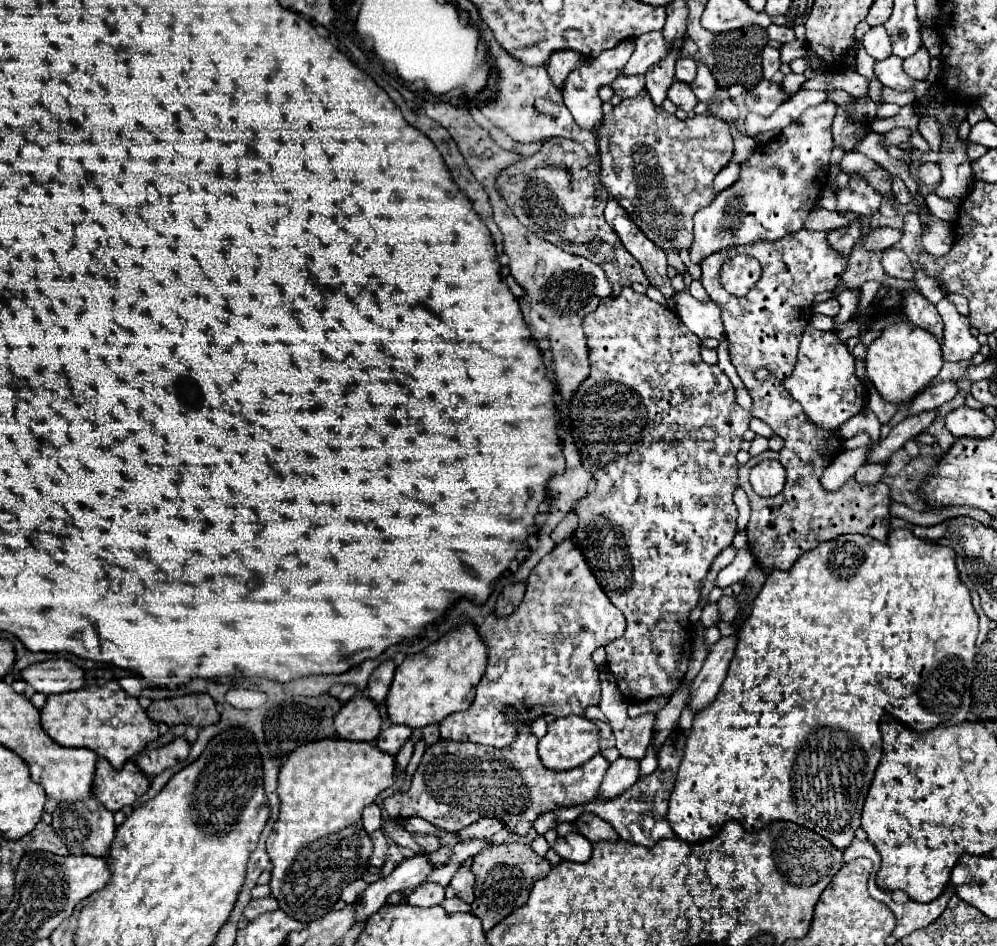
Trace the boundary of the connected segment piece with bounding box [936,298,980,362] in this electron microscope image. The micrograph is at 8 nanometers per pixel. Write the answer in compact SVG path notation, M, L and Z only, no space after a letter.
M942 298L936 304L936 308L944 320L944 342L942 342L944 360L950 360L950 362L972 360L972 356L978 352L980 344L970 334L968 318L958 314L954 304L946 298Z

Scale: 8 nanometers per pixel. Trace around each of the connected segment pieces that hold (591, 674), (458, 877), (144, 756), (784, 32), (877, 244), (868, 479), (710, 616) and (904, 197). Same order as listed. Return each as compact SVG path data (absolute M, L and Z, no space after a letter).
M570 534L532 570L518 610L506 618L486 616L478 634L488 646L486 672L476 686L472 706L440 722L440 738L504 748L518 736L514 722L504 718L510 706L520 714L520 722L530 724L544 714L582 716L588 706L600 704L598 666L592 662L592 652L624 634L624 616L604 594Z
M462 866L462 868L454 874L450 886L456 890L456 896L458 896L458 898L462 898L462 900L468 902L468 904L474 902L474 874L470 872L470 868Z
M176 738L174 742L162 746L162 748L146 748L146 750L142 750L136 756L136 764L146 776L156 776L156 774L164 772L166 768L172 768L174 764L186 760L188 754L190 754L190 744L186 748L186 740Z
M770 24L768 28L766 28L766 32L768 32L768 38L770 40L780 40L780 42L792 42L796 36L794 36L794 30L790 30L790 28L786 28L786 26L776 26L776 24Z
M882 226L872 230L866 238L864 238L864 246L866 250L886 250L890 246L894 246L898 240L902 238L902 232L890 226Z
M868 462L868 464L864 464L864 466L858 470L856 480L858 480L860 484L876 484L876 482L880 482L880 478L884 476L886 466L888 466L888 462Z
M708 604L704 610L702 610L702 624L708 628L708 626L714 626L720 622L720 614L718 614L718 608L716 604Z
M896 179L897 182L892 182L892 191L897 200L901 204L908 204L912 200L911 193L909 192L908 188L904 184L904 182L898 182L900 180Z

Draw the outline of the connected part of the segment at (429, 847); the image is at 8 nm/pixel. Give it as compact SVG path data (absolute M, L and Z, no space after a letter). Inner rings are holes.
M414 834L414 840L426 850L426 852L438 852L442 848L438 836L434 834Z

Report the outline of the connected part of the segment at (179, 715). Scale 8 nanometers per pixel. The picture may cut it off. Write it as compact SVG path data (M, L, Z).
M190 694L182 698L154 700L148 706L148 716L168 726L186 724L196 728L206 728L220 720L216 702L208 694Z

